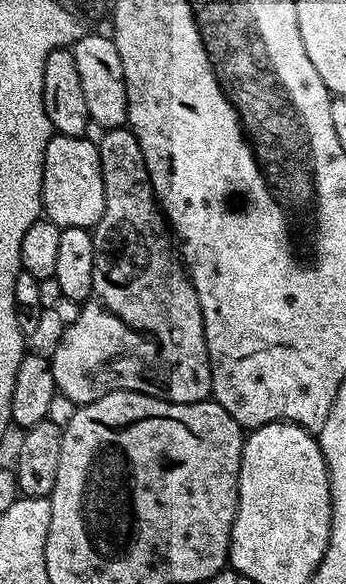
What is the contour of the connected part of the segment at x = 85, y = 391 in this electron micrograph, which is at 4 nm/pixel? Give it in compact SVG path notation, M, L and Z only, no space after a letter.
M123 127L120 129L108 129L98 147L100 155L100 171L104 179L104 211L100 215L98 224L92 230L94 238L94 270L92 271L92 296L89 301L82 305L80 319L76 323L65 326L59 345L53 356L50 357L50 366L58 393L66 396L77 407L92 403L109 393L116 391L132 391L143 393L149 397L155 397L168 403L187 405L188 403L200 403L211 396L212 371L210 370L210 356L206 346L204 335L204 323L198 296L190 278L186 276L185 268L176 252L175 242L172 240L168 222L159 206L158 199L154 195L154 188L148 175L148 167L144 163L144 151L140 151L140 143L136 139L133 129Z

